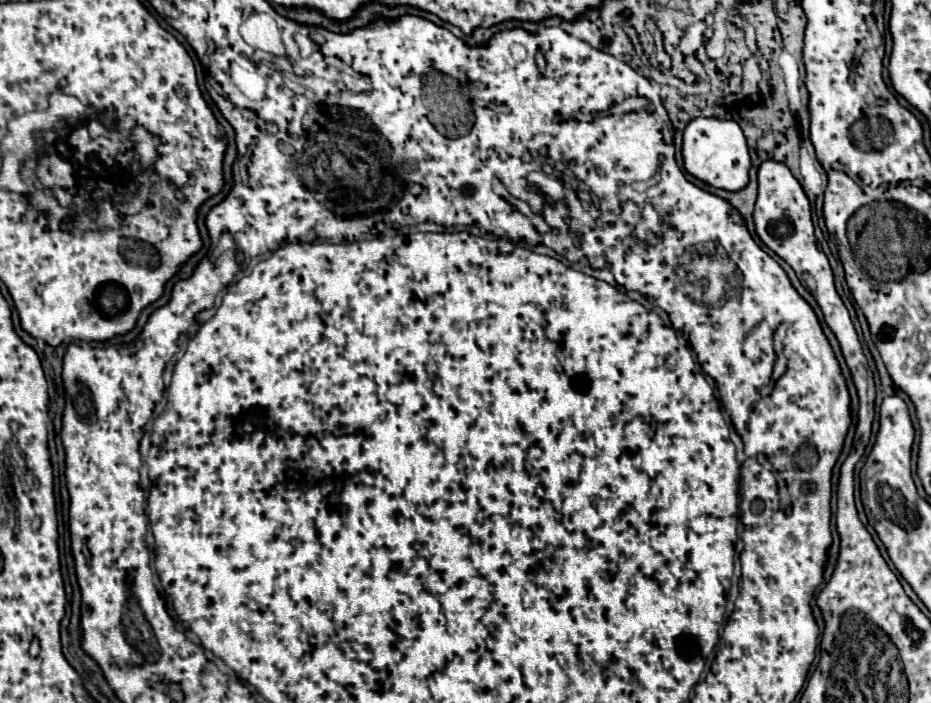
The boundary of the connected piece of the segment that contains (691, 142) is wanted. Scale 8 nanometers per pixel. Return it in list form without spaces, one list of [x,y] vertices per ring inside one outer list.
[[[694,118],[684,130],[684,168],[694,178],[722,190],[742,190],[748,184],[750,156],[746,138],[740,126],[734,120],[716,120],[716,118]]]

